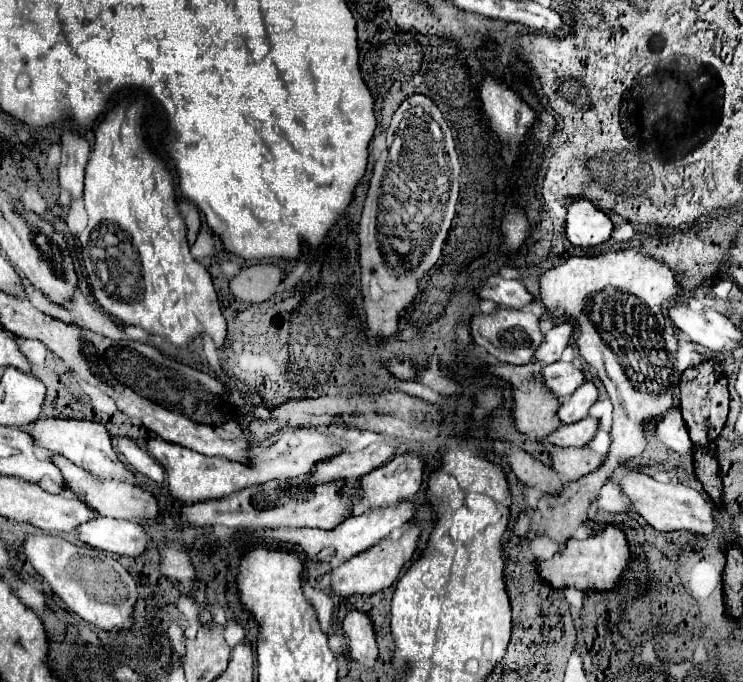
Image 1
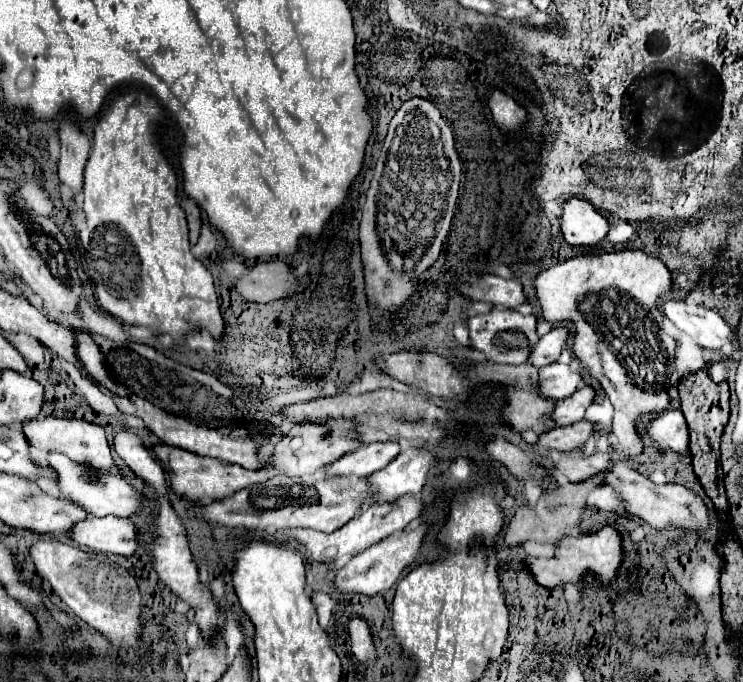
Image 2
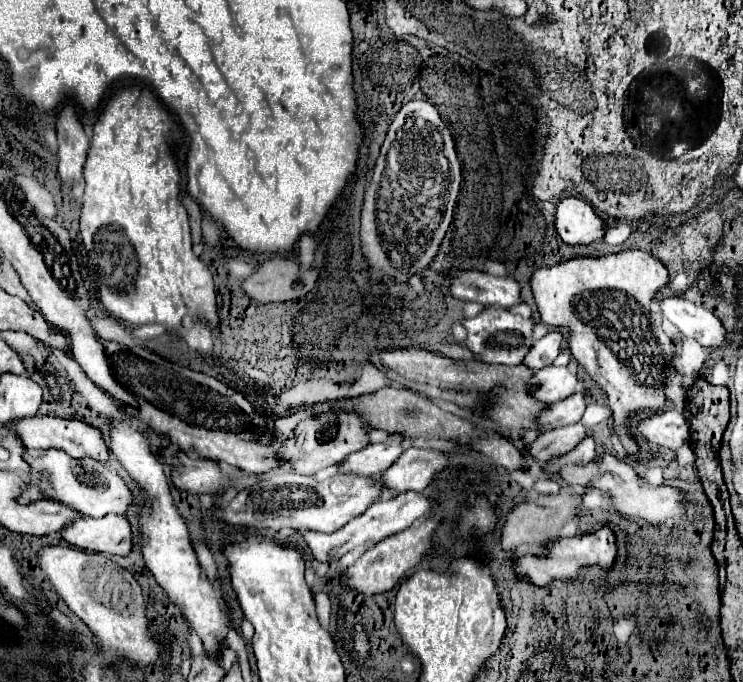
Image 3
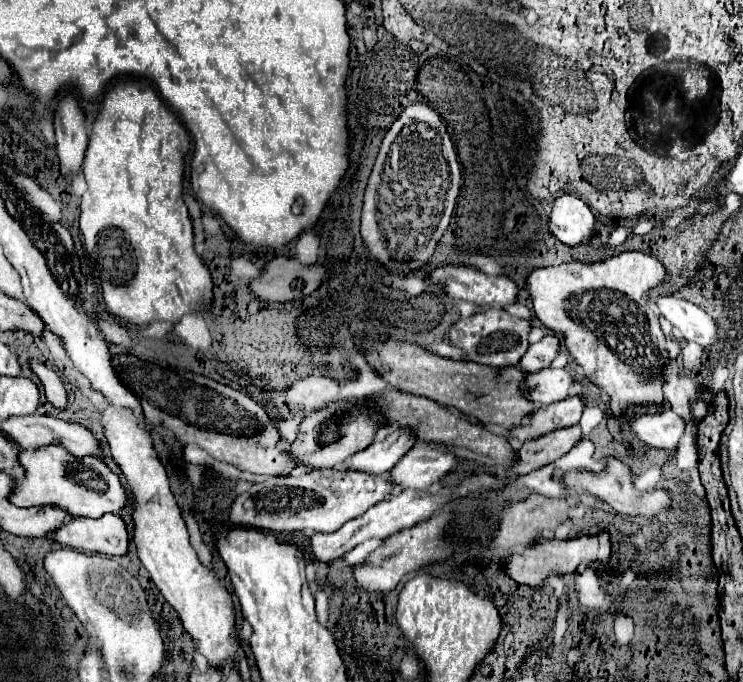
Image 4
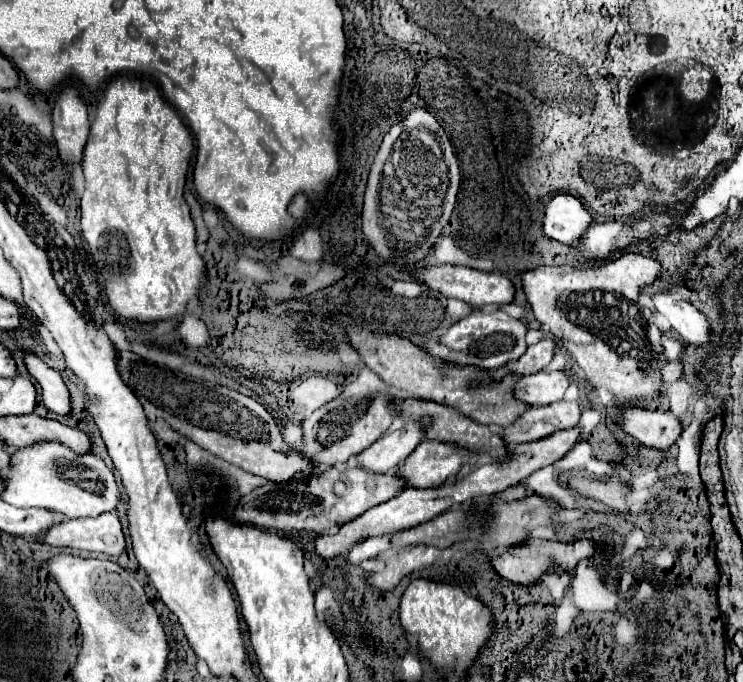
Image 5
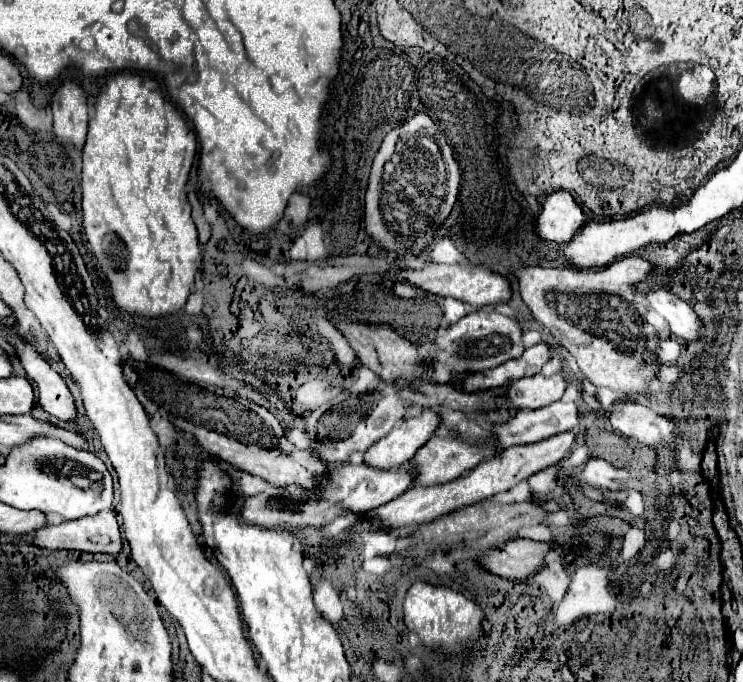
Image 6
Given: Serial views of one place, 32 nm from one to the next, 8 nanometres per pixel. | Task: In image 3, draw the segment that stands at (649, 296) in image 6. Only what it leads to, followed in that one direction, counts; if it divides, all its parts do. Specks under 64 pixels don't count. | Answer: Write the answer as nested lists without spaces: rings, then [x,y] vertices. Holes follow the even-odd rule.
[[[682,296],[660,300],[660,310],[684,336],[702,346],[720,346],[726,340],[722,322],[708,310],[688,302]]]

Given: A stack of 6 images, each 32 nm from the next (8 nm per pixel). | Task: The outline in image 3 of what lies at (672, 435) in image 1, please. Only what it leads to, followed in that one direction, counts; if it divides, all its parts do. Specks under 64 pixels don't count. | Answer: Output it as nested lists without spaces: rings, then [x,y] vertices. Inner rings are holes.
[[[664,410],[638,422],[638,430],[650,444],[678,450],[684,444],[684,416],[676,410]]]

